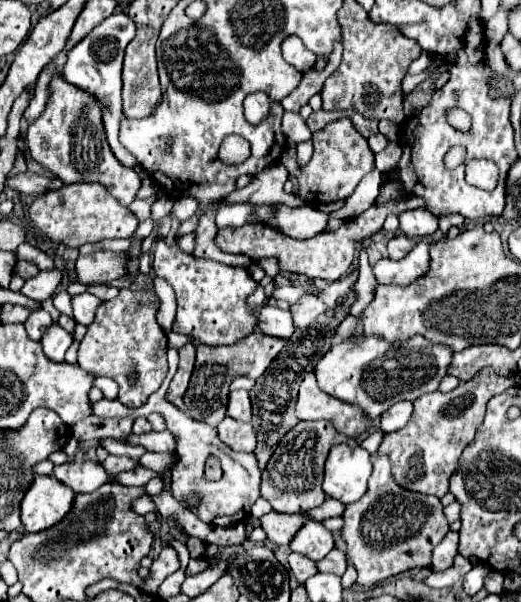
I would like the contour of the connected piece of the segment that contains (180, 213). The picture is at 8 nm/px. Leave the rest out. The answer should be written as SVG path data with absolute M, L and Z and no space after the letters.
M191 196L177 198L172 208L173 217L181 222L191 218L198 209L197 201Z

